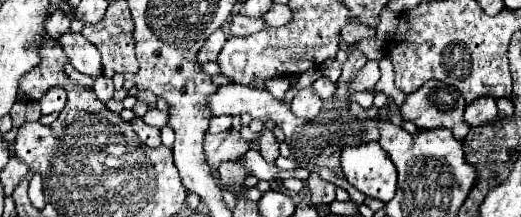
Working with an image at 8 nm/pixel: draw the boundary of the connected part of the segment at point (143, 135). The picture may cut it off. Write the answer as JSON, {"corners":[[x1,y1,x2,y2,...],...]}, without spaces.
{"corners":[[140,117,132,119,130,125,134,127,134,133,136,133,136,135,138,135,138,137,148,145,148,147,158,147,158,145,160,145,160,129,142,123]]}

